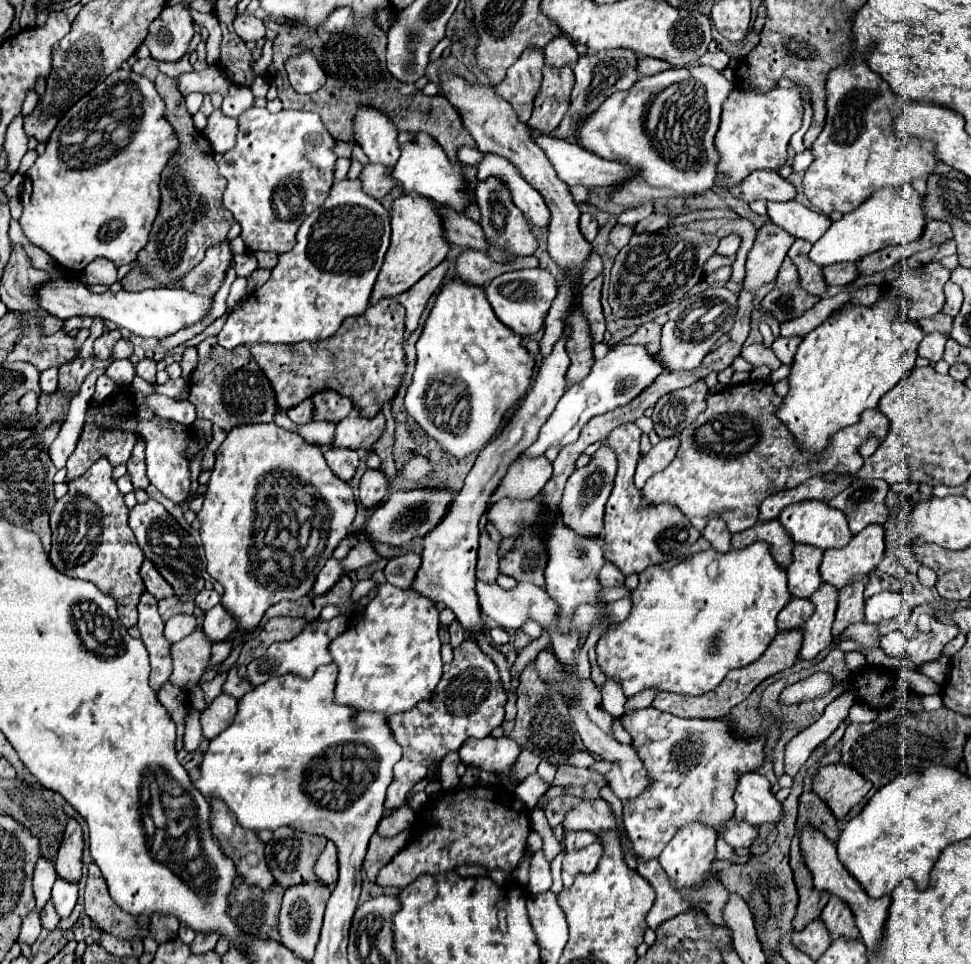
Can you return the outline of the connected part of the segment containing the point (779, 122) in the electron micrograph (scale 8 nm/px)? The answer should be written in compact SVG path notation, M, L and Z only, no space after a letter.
M775 87L773 91L761 93L755 89L733 89L733 93L729 95L727 103L723 105L723 119L719 125L719 135L715 137L715 147L719 147L719 175L715 179L715 185L723 183L723 175L729 175L729 181L741 181L747 173L755 171L755 169L777 169L779 165L785 163L787 157L787 145L789 139L795 131L801 129L801 121L803 121L803 105L801 105L801 97L797 91L793 89L781 89Z

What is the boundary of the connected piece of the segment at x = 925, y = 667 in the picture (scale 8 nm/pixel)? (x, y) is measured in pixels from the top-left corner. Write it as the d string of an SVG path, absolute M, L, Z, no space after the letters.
M941 656L941 658L934 662L923 664L919 667L918 671L934 682L945 685L948 679L948 661L950 661L948 657Z

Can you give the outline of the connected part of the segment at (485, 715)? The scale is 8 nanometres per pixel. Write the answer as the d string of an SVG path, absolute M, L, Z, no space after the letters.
M469 639L453 653L455 659L451 665L443 667L443 677L435 687L435 695L427 703L419 703L419 707L413 707L403 715L391 715L389 719L389 729L403 747L403 757L395 765L395 777L387 789L385 807L389 809L405 803L407 793L427 775L427 767L433 761L441 761L447 751L457 751L467 737L487 737L505 719L507 695L491 657Z

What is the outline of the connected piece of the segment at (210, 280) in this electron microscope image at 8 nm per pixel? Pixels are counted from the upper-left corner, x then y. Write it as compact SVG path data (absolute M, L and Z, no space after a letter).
M221 243L211 247L205 253L205 259L191 269L191 273L179 281L171 283L171 287L187 287L199 295L213 295L225 279L225 271L233 261L233 253L229 251L229 243Z

